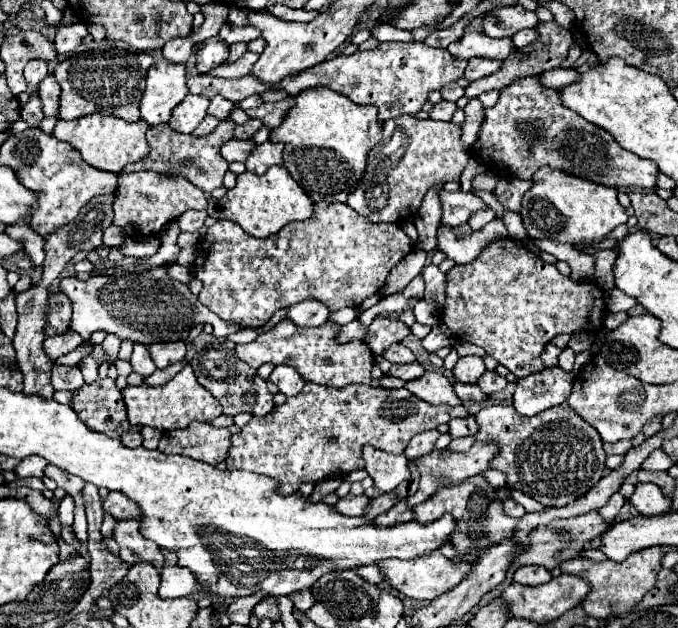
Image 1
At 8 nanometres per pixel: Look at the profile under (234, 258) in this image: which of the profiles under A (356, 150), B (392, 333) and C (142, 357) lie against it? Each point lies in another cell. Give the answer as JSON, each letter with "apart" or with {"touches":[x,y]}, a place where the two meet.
{"A":{"touches":[329,203]},"B":"apart","C":"apart"}

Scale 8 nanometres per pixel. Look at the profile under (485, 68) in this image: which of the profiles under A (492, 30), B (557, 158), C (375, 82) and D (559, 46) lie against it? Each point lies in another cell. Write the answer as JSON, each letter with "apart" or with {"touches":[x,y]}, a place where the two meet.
{"A":"apart","B":"apart","C":{"touches":[464,69]},"D":{"touches":[489,74]}}

